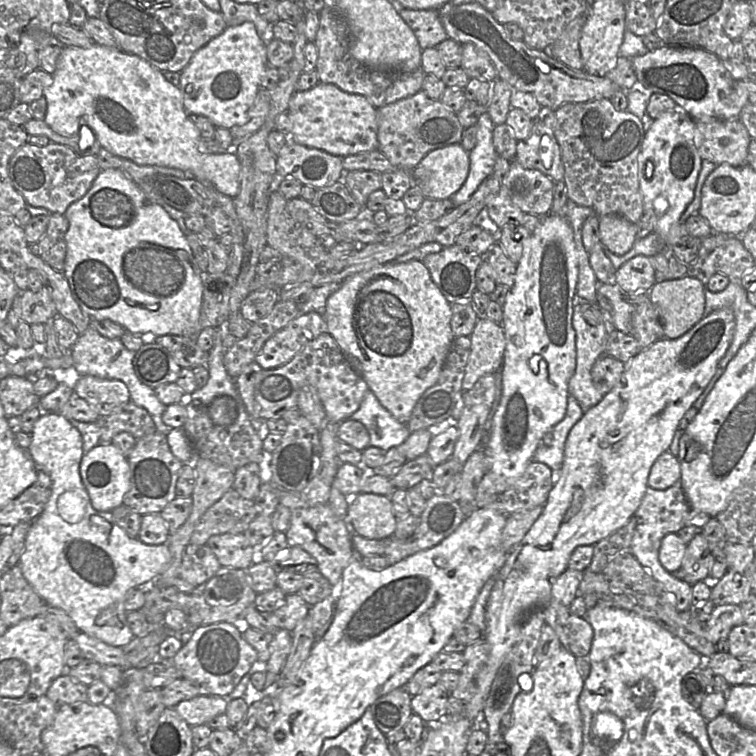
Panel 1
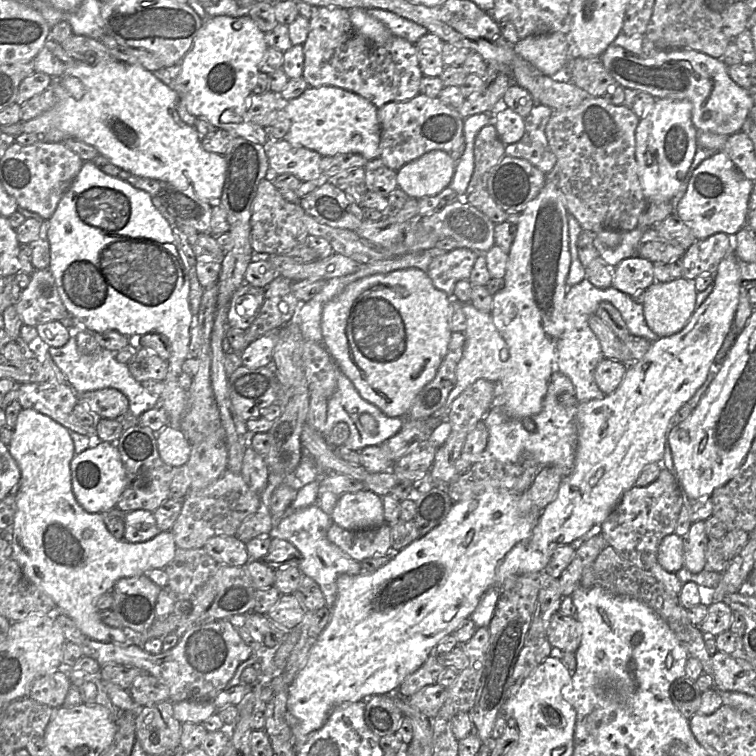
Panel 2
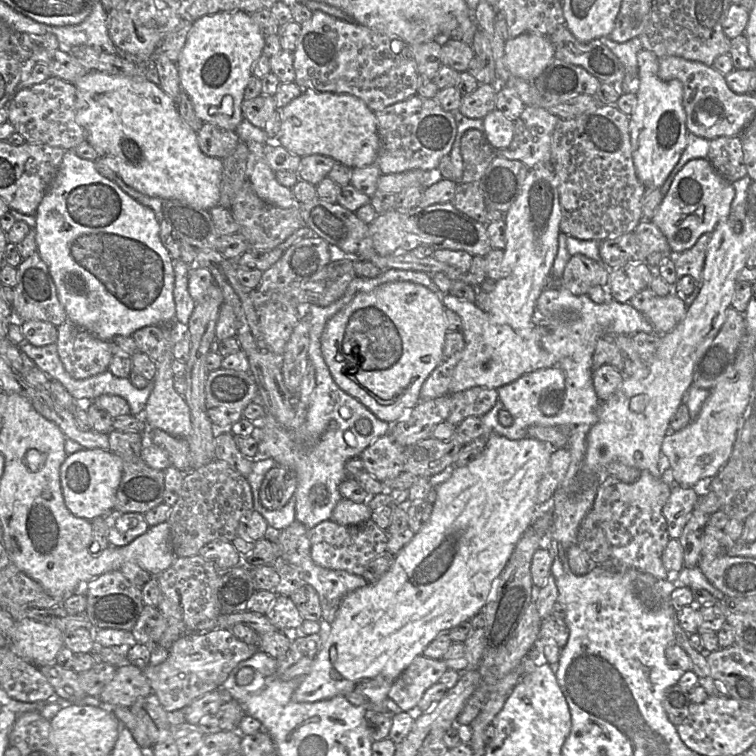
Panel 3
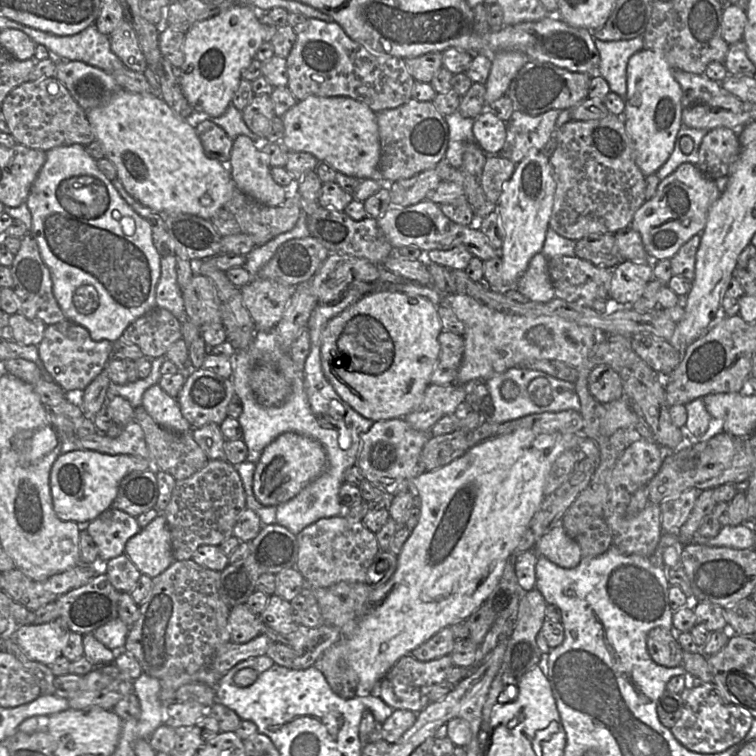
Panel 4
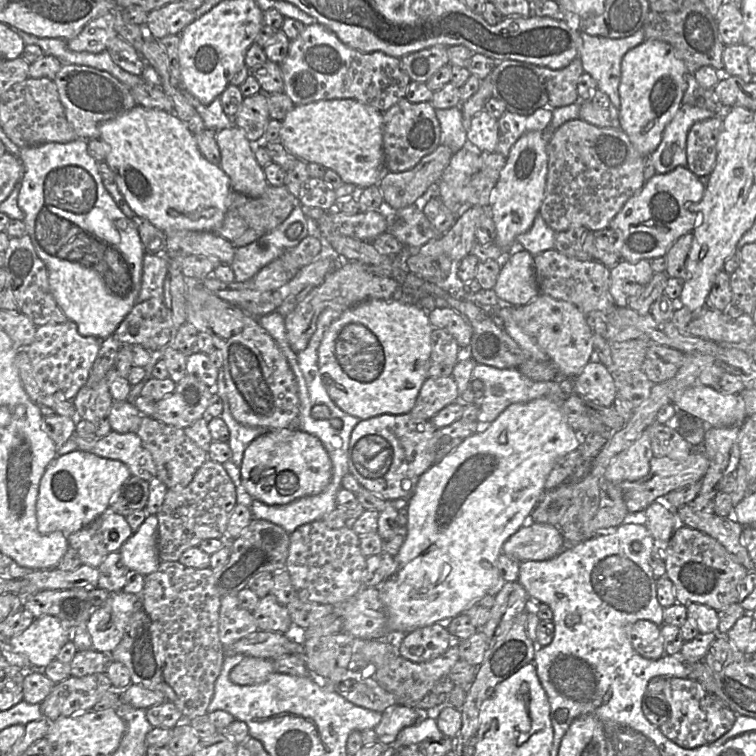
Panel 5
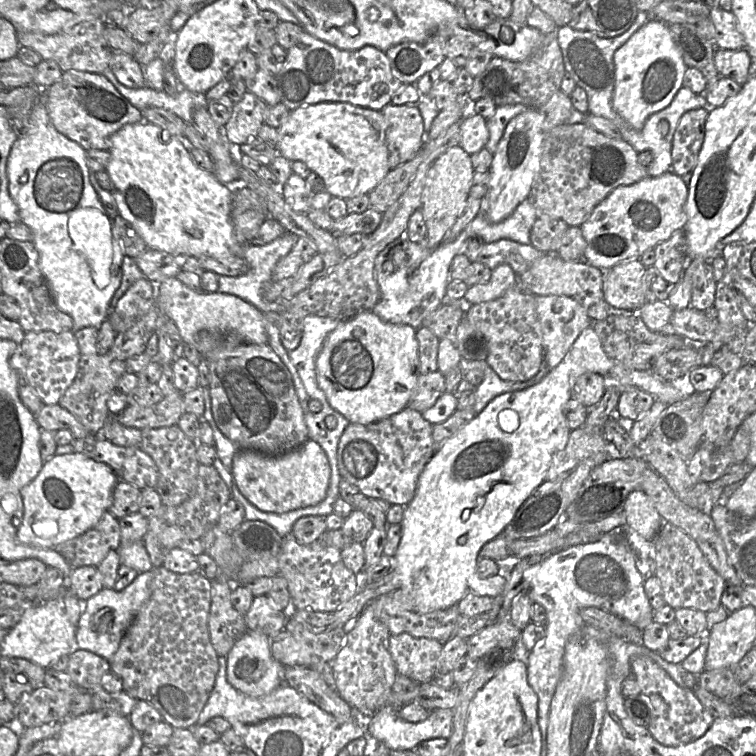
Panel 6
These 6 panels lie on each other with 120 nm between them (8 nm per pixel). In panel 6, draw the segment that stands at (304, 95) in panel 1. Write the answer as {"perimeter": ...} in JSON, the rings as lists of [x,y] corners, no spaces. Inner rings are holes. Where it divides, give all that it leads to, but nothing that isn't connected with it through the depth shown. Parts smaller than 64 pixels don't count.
{"perimeter":[[[321,102],[303,106],[290,111],[286,121],[277,128],[279,141],[277,148],[280,154],[290,161],[301,161],[315,174],[319,175],[325,184],[325,191],[333,197],[349,199],[363,194],[369,194],[378,185],[390,170],[388,148],[386,143],[386,119],[381,111],[376,111],[347,102]]]}

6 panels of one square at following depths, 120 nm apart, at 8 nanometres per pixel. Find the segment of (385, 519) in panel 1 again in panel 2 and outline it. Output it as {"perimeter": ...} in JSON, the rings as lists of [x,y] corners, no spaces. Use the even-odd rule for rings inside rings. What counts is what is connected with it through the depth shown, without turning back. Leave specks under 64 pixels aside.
{"perimeter":[[[366,489],[356,493],[345,493],[338,497],[331,519],[339,527],[352,531],[383,525],[383,498]]]}

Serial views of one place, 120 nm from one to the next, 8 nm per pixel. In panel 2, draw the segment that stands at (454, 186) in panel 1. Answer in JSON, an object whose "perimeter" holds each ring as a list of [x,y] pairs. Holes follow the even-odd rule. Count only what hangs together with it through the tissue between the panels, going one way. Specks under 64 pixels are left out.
{"perimeter":[[[433,150],[397,170],[397,185],[410,198],[434,196],[450,186],[455,168],[449,153]]]}

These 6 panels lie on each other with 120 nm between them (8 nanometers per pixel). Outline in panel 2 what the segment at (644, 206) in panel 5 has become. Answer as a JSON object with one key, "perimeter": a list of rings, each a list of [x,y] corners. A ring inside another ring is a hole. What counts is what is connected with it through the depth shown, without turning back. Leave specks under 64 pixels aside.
{"perimeter":[[[715,152],[694,170],[675,213],[689,226],[697,240],[716,233],[735,236],[747,225],[748,207],[754,181],[746,178],[723,152]]]}

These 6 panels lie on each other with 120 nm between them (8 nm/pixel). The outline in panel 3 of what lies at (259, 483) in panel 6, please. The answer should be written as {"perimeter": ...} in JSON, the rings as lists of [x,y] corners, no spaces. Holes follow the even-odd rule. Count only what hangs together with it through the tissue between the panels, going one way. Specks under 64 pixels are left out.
{"perimeter":[[[282,465],[270,469],[260,487],[261,504],[268,510],[282,508],[293,498],[297,488],[296,473]]]}

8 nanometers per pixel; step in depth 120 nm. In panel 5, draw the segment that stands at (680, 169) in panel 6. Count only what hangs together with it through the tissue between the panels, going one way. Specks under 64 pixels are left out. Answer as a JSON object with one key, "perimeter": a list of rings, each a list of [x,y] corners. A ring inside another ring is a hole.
{"perimeter":[[[715,116],[695,123],[688,132],[687,167],[698,177],[708,177],[714,170],[721,130],[722,117]]]}

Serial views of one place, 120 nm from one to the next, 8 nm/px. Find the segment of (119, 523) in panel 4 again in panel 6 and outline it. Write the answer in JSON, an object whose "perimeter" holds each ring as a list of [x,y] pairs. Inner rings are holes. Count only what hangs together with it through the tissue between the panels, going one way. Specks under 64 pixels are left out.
{"perimeter":[[[109,510],[98,523],[84,534],[56,547],[72,568],[94,566],[97,568],[111,550],[121,545],[119,519]]]}

